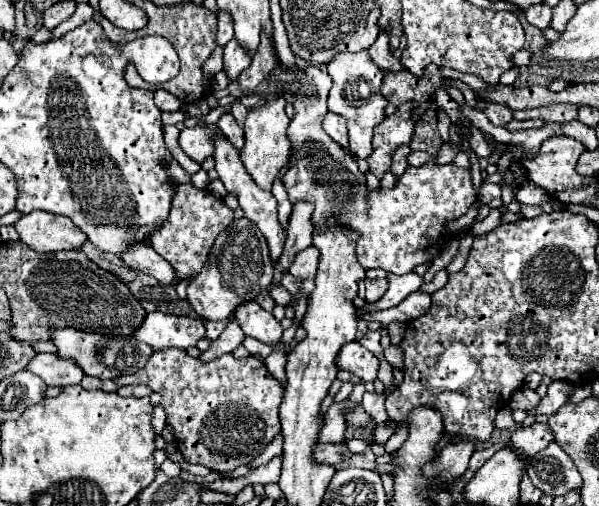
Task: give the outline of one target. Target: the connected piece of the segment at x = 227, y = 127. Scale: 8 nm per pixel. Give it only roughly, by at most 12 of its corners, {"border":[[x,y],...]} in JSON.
{"border":[[221,114],[217,126],[239,150],[243,130],[233,114]]}

